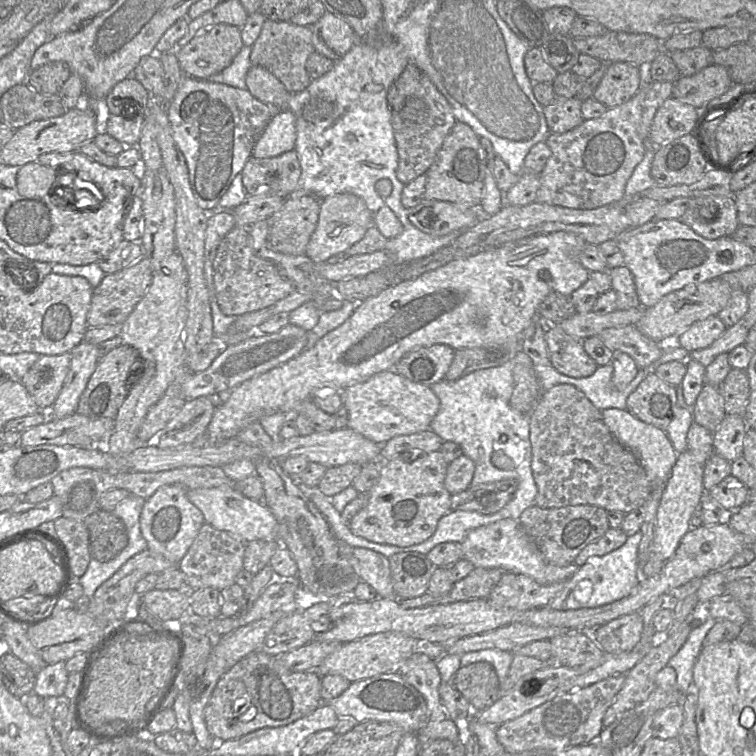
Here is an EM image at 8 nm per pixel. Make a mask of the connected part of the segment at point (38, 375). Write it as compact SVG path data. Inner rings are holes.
M71 352L42 355L20 379L40 410L49 411L57 399L70 370L71 360Z

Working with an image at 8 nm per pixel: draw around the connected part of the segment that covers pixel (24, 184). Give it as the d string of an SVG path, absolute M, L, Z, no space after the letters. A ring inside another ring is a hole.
M38 162L27 163L21 166L17 174L18 192L28 198L60 194L63 187L61 175L64 175L61 169L56 173L52 167Z

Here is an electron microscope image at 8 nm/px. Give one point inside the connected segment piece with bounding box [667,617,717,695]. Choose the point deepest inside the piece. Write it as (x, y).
(683, 662)

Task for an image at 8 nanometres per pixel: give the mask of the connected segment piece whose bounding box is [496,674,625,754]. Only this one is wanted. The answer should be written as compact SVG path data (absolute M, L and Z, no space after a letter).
M625 674L614 675L590 686L556 696L522 716L497 727L496 737L505 753L533 749L567 749L596 742L603 730L603 717L625 682Z

